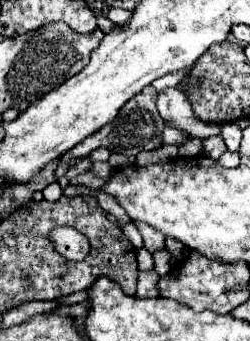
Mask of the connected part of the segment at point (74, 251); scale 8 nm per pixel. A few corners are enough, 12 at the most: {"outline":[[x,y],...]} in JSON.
{"outline":[[67,225],[49,233],[53,249],[65,259],[83,261],[89,239]]}

